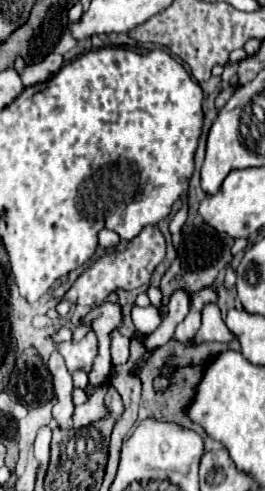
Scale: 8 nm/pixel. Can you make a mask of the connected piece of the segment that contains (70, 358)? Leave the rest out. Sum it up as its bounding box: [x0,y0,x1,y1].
[58,332,98,372]

